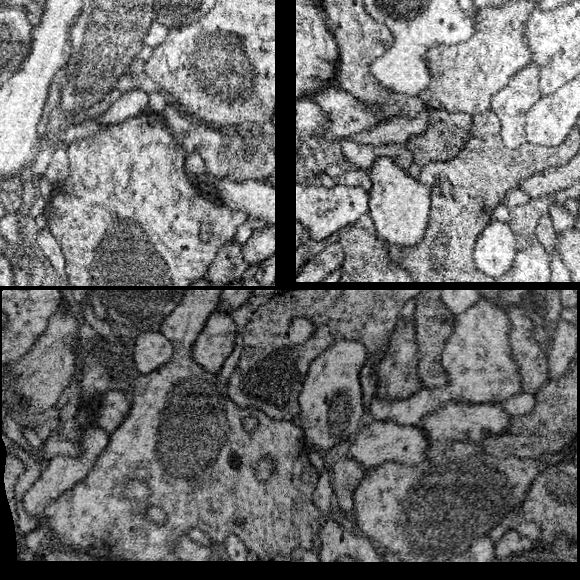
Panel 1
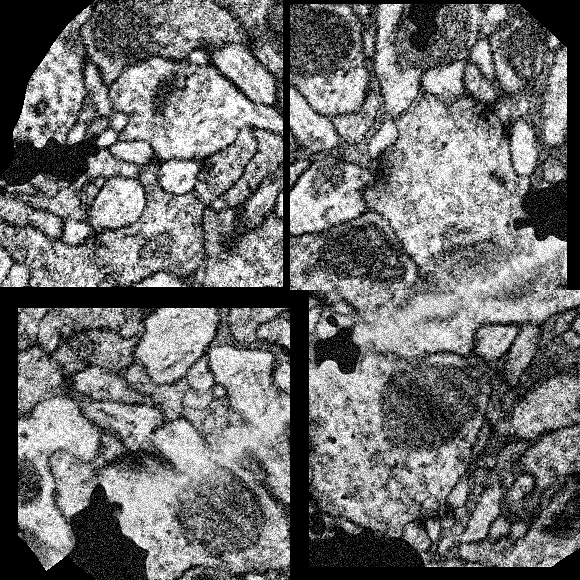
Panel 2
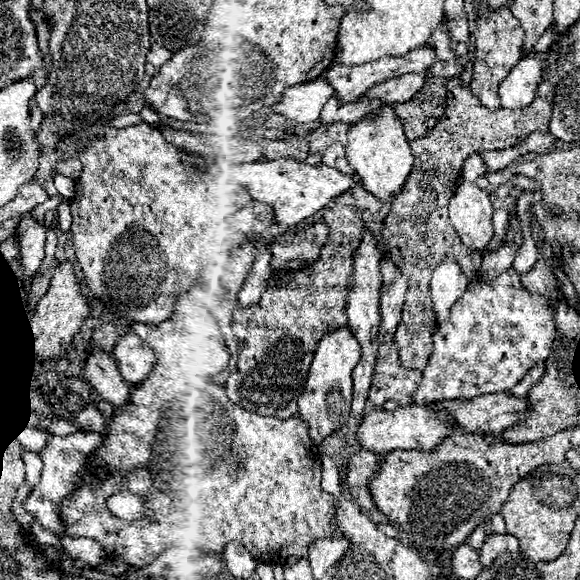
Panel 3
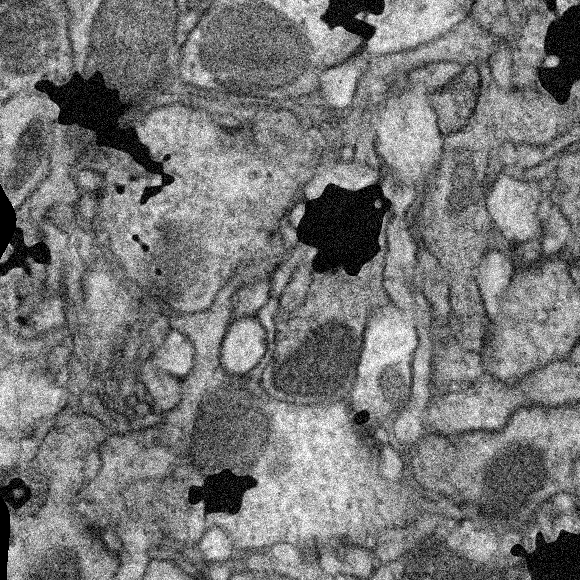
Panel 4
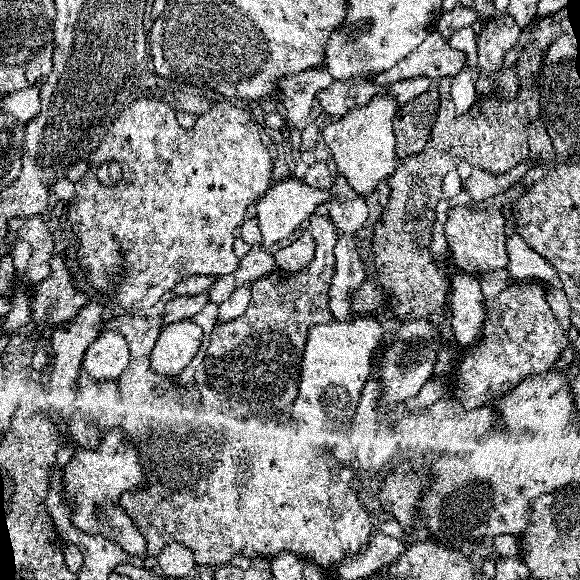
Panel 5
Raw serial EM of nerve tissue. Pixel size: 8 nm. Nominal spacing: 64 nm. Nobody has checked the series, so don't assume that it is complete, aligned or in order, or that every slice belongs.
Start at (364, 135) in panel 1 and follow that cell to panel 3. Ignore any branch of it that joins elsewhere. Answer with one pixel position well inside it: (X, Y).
(393, 91)

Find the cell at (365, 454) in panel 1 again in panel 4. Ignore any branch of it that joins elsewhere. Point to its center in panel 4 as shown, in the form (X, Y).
(487, 407)

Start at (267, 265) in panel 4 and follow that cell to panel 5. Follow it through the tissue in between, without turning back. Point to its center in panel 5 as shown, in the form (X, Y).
(194, 285)

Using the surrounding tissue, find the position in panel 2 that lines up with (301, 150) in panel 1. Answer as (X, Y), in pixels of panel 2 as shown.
(217, 433)

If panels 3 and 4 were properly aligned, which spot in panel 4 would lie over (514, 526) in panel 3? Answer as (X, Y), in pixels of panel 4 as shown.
(579, 500)

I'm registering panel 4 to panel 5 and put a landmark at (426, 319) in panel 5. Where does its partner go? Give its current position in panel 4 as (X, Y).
(463, 295)

